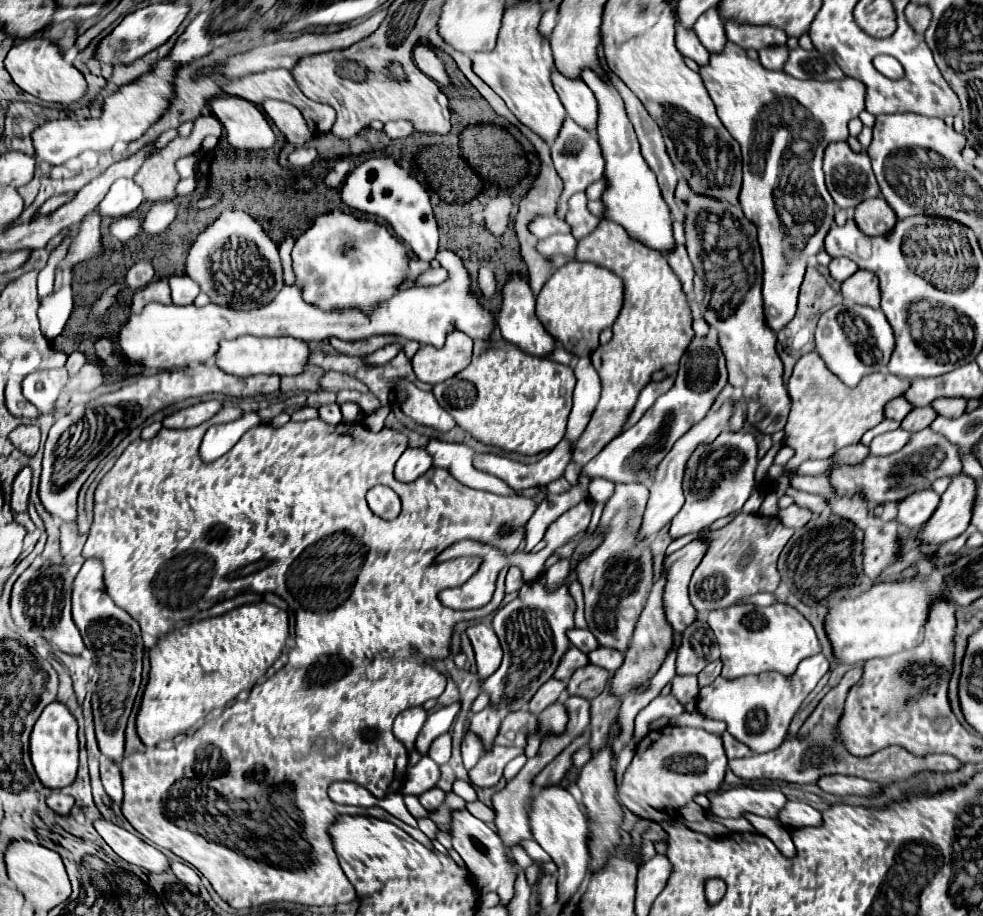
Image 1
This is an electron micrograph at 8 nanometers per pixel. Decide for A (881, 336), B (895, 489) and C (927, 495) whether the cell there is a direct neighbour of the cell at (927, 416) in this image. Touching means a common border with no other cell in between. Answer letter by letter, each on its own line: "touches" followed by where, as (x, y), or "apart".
A: apart
B: touches (920, 430)
C: apart

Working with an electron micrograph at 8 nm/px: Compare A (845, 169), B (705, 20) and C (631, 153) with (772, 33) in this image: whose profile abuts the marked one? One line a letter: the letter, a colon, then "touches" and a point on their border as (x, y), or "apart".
A: apart
B: touches (725, 31)
C: apart

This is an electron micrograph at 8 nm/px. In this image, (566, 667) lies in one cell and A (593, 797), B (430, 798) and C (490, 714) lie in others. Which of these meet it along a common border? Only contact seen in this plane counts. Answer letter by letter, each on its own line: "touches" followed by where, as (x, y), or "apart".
A: apart
B: apart
C: apart

